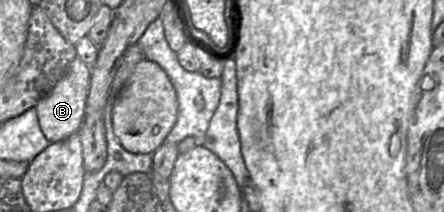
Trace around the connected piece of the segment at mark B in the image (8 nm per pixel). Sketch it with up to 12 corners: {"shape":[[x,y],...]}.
{"shape":[[76,57],[37,102],[51,143],[81,128],[90,66]]}

